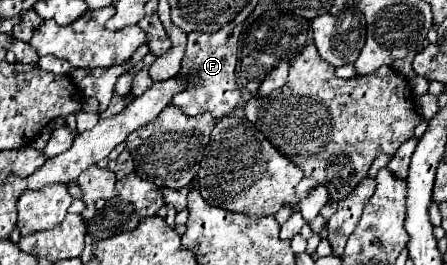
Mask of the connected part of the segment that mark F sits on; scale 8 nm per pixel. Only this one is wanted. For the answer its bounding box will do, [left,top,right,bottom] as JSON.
[172,22,243,118]

